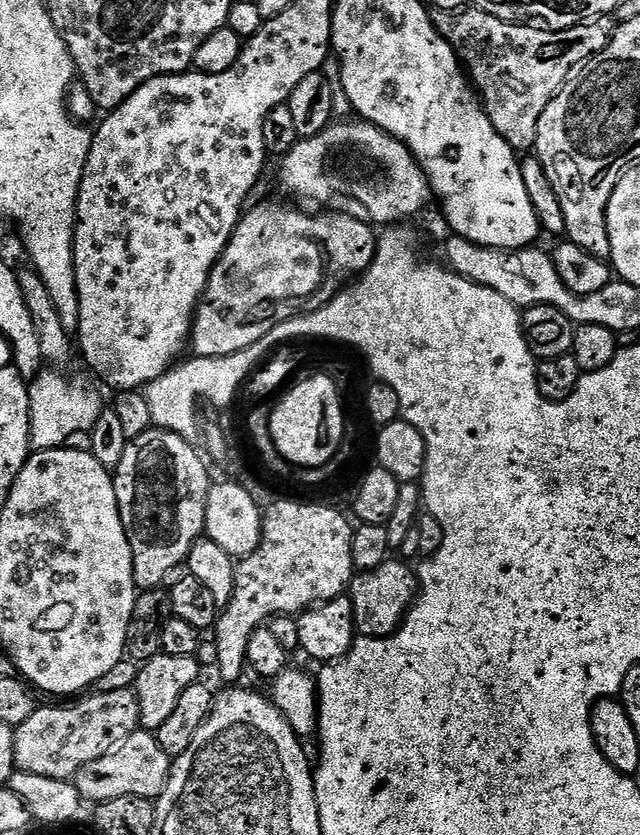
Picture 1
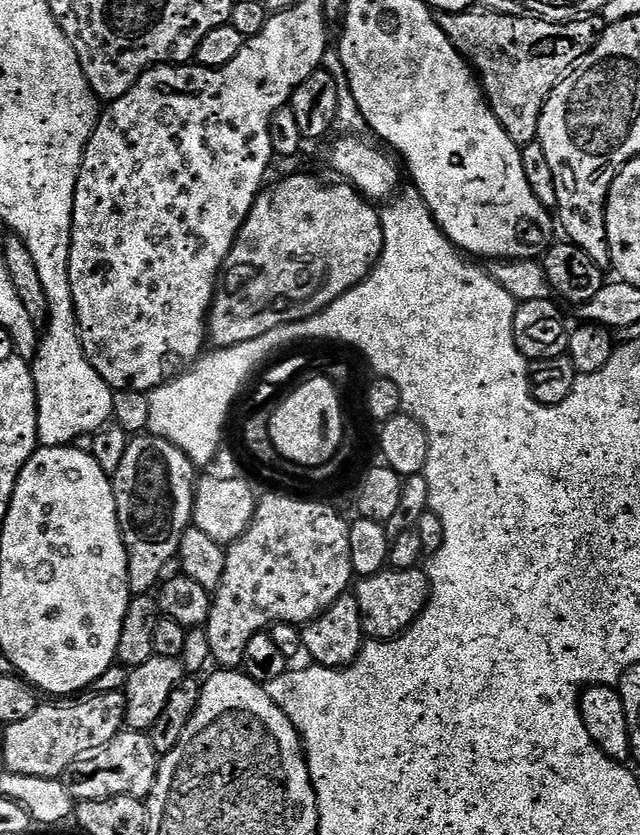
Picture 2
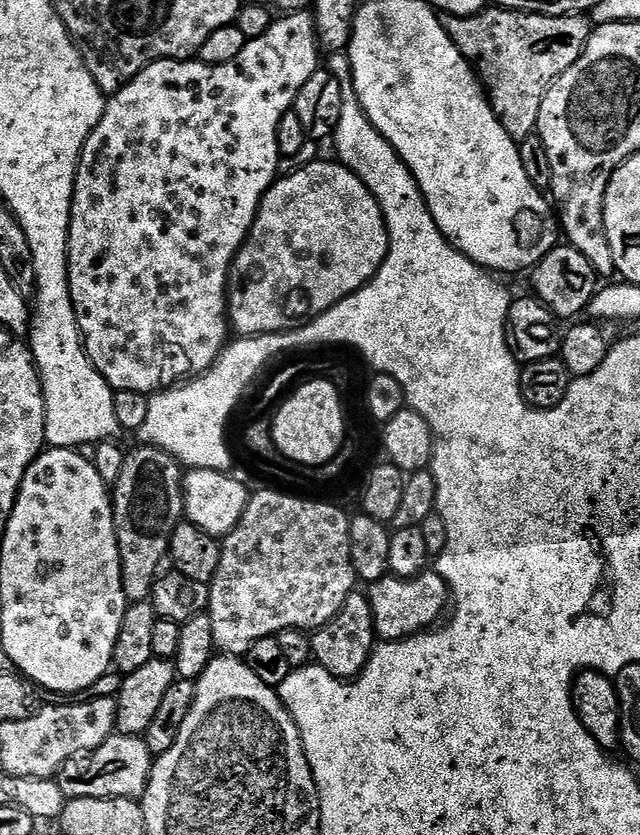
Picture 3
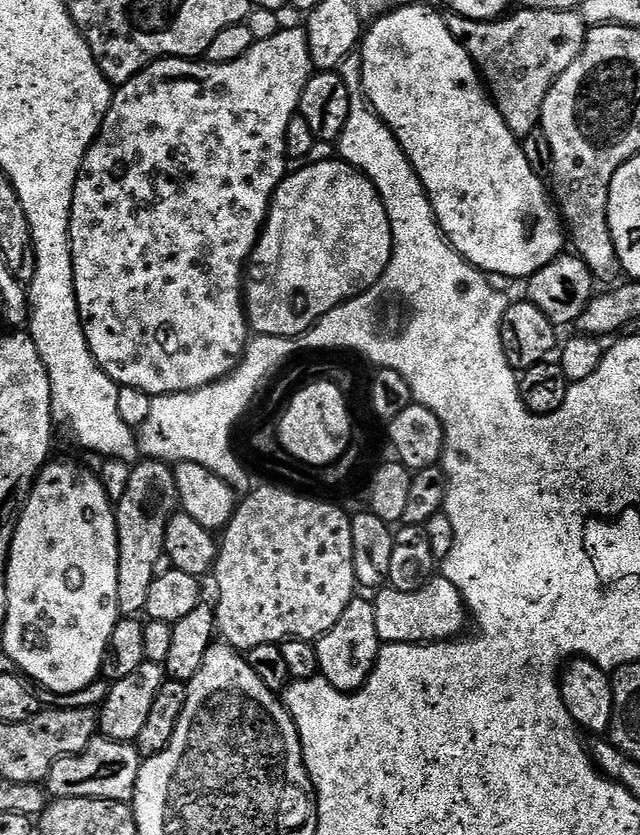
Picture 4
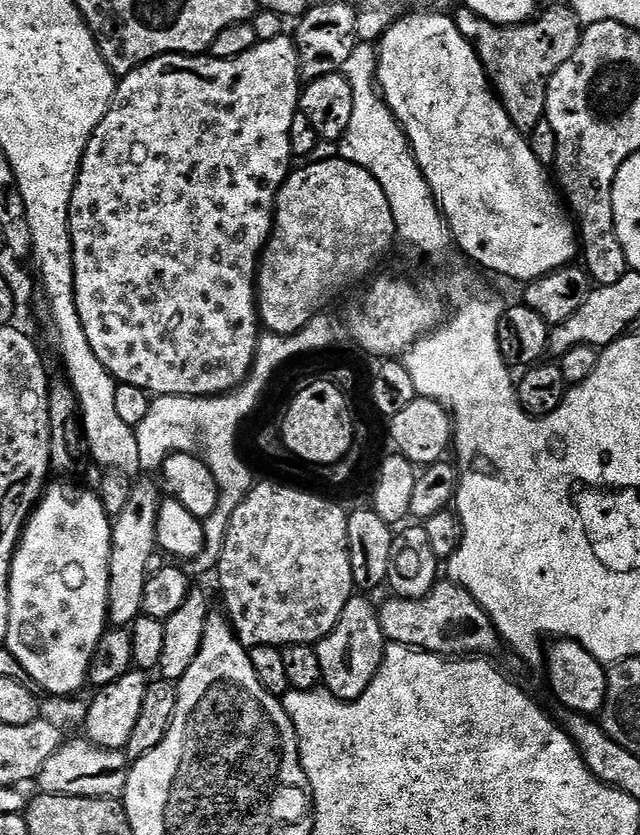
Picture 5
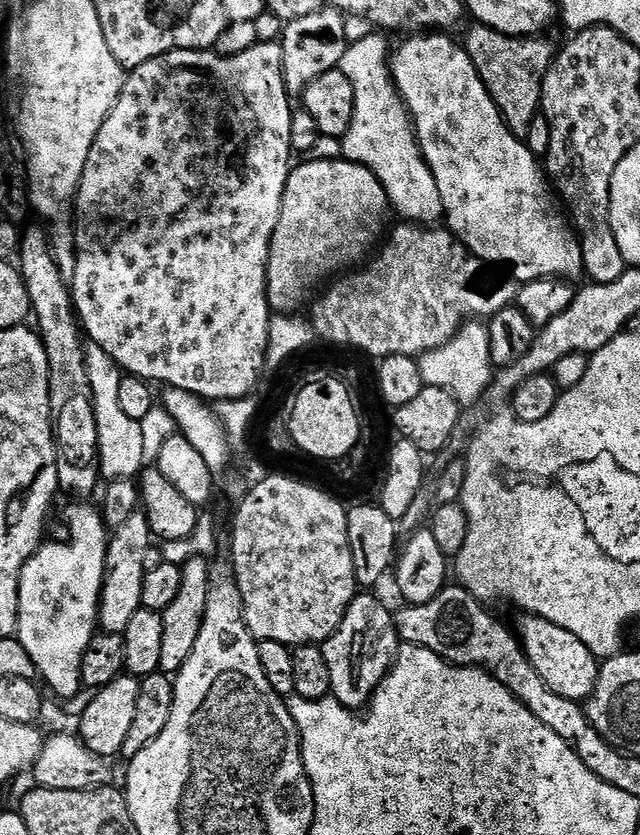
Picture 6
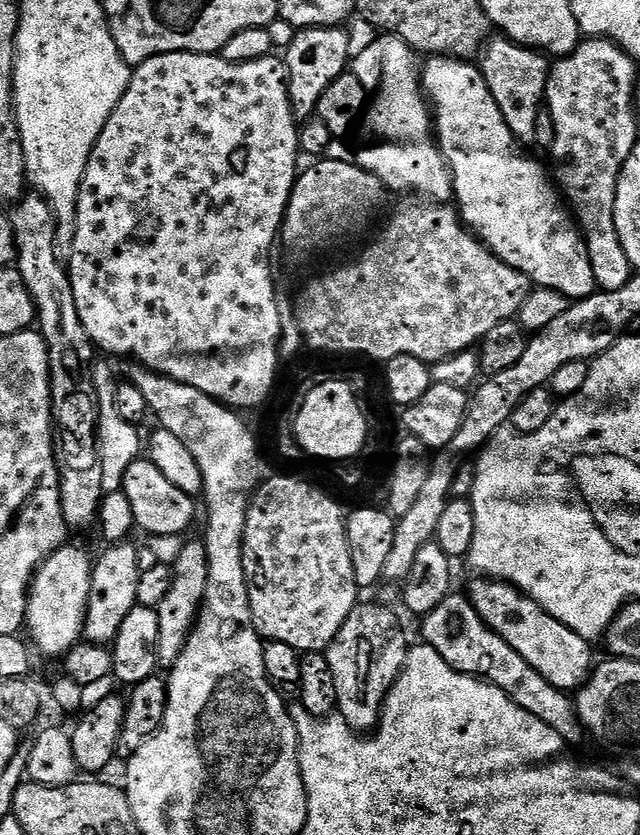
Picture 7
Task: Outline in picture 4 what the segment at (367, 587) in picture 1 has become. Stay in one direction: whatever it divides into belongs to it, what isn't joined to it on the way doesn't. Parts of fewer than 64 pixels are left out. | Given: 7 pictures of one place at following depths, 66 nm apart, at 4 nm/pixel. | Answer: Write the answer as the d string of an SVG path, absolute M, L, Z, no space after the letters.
M442 574L433 575L418 590L385 586L375 593L372 605L374 626L378 626L378 638L384 644L435 644L438 640L454 640L470 620L458 586Z

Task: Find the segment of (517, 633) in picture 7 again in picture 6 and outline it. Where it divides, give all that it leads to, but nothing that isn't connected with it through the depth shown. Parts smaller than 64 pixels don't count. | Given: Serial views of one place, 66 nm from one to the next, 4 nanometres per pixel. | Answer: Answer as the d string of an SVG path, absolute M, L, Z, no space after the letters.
M524 614L519 617L520 628L518 627L518 639L524 646L524 652L530 658L530 666L538 670L542 682L554 690L554 694L562 694L567 700L587 701L588 697L594 694L594 686L598 682L601 661L570 630L562 630L562 626L554 626L541 616Z

